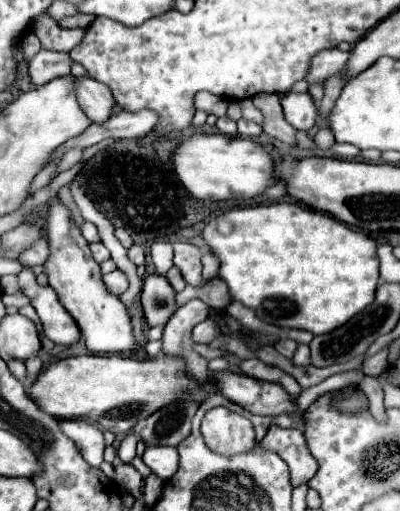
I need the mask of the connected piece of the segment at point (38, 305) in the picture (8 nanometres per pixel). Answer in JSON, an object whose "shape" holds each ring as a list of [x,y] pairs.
{"shape":[[[23,265],[23,271],[17,277],[23,293],[29,297],[31,305],[35,307],[41,319],[45,337],[55,345],[63,345],[63,347],[75,345],[81,337],[79,327],[73,321],[73,317],[65,311],[65,307],[59,303],[57,293],[51,287],[37,285],[31,267],[27,265]]]}

